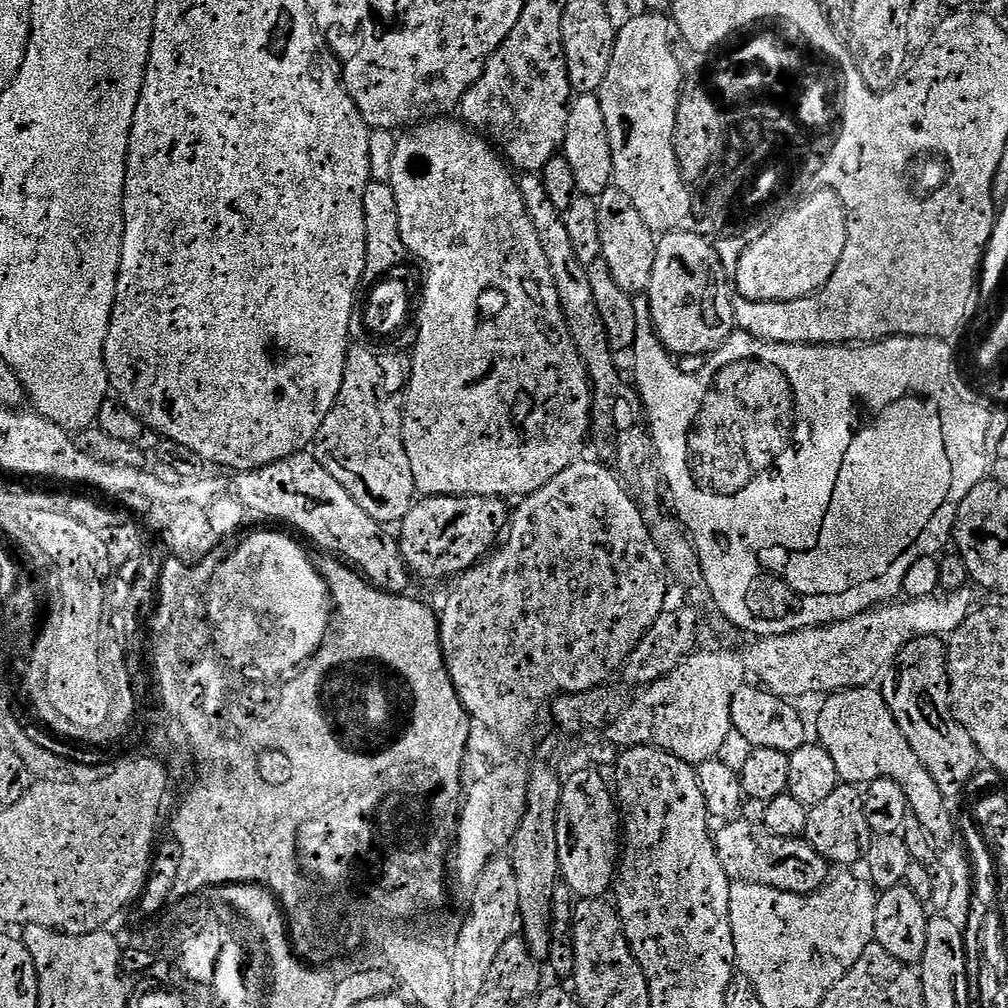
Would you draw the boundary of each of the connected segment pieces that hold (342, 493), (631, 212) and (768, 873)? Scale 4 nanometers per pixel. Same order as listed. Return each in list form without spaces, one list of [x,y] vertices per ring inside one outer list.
[[[306,450],[295,452],[285,459],[275,460],[266,467],[254,468],[235,475],[234,488],[241,504],[250,511],[266,518],[270,517],[296,528],[304,537],[316,544],[316,548],[344,559],[364,577],[368,583],[381,591],[399,591],[404,575],[400,567],[400,550],[397,539],[383,525],[370,518],[366,510],[362,510],[345,487],[316,460],[313,453]]]
[[[609,186],[598,197],[594,217],[600,235],[600,259],[609,268],[614,282],[629,294],[635,293],[635,288],[647,289],[650,270],[656,257],[656,240],[652,229],[646,226],[642,214],[634,210],[634,202],[630,202],[630,198],[626,198],[626,194],[619,188]]]
[[[724,822],[714,832],[718,862],[726,870],[728,879],[741,884],[761,884],[777,888],[779,892],[794,892],[798,896],[809,896],[819,891],[830,879],[830,865],[806,842],[796,838],[780,838],[774,843],[773,837],[763,831],[744,828],[736,822]]]

